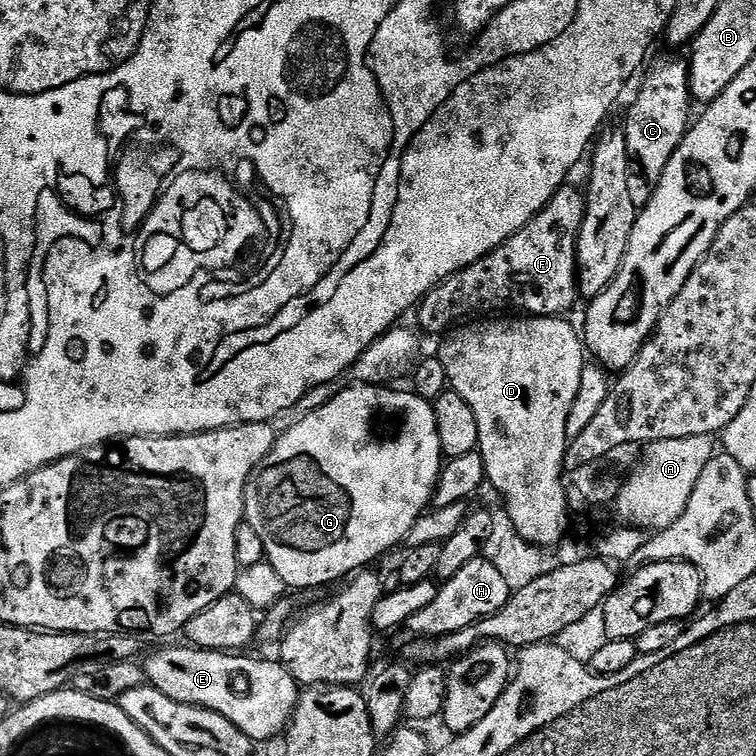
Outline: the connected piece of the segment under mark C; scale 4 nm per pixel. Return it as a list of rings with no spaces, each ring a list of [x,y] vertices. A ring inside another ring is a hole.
[[[660,60],[650,68],[647,69],[648,77],[641,84],[636,101],[628,110],[628,117],[622,121],[628,155],[634,165],[630,174],[630,198],[638,210],[652,201],[652,194],[656,191],[670,158],[674,158],[674,150],[678,150],[683,142],[694,116],[688,60]]]

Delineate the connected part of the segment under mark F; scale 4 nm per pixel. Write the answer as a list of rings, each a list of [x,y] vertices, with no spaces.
[[[571,186],[560,188],[554,198],[534,219],[518,234],[514,234],[502,246],[490,254],[478,258],[470,266],[458,270],[450,278],[442,281],[434,291],[429,292],[418,305],[420,324],[428,332],[447,333],[461,322],[473,318],[488,318],[493,314],[527,314],[528,316],[563,317],[578,301],[578,267],[577,248],[580,242],[580,231],[586,211],[586,196]]]

